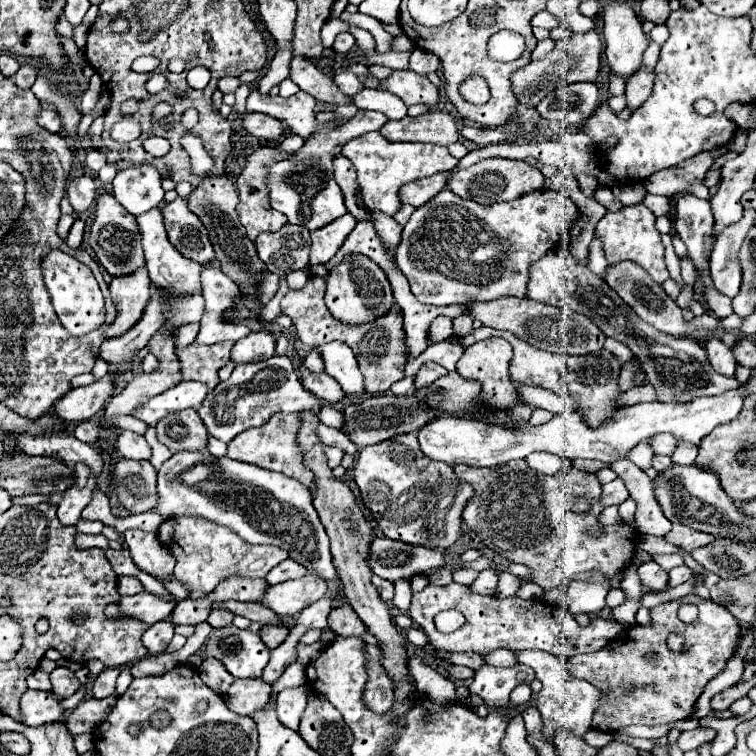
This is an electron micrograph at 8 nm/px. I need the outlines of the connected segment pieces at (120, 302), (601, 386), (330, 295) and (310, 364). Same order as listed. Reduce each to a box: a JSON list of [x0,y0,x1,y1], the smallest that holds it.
[[105,268,151,338],[459,326,621,428],[325,254,393,324],[303,350,323,372]]

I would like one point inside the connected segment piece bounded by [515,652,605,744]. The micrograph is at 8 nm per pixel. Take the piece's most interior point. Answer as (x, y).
(565, 701)

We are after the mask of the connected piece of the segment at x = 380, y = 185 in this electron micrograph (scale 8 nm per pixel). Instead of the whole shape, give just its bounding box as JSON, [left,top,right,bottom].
[343,132,459,216]

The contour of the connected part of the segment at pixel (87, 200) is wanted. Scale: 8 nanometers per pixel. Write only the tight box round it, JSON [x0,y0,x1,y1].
[67,174,97,214]

